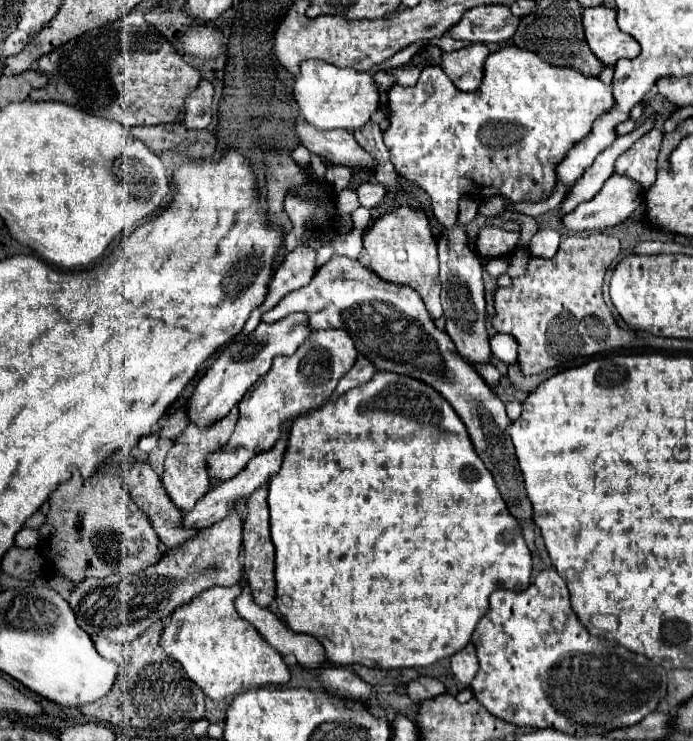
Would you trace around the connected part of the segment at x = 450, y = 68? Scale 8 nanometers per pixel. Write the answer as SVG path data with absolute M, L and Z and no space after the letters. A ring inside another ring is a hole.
M470 44L456 52L444 52L440 68L462 92L474 92L484 78L484 62L490 50L484 44Z

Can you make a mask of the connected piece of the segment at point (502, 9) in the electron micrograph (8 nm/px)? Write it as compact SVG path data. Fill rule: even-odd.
M490 4L468 10L458 24L452 26L454 40L470 42L506 42L518 28L520 18L510 12L508 6Z

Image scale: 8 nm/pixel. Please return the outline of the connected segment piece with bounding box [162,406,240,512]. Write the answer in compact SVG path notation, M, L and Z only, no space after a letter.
M234 406L234 410L230 414L226 414L226 418L222 418L222 422L214 422L214 426L210 426L210 430L198 430L198 426L186 426L186 430L182 432L182 436L174 442L174 446L170 448L166 462L164 462L164 488L168 492L168 496L172 498L172 502L184 510L190 512L194 508L194 504L210 490L210 478L208 478L208 470L206 470L206 456L210 452L214 452L216 448L224 446L236 426L240 412Z

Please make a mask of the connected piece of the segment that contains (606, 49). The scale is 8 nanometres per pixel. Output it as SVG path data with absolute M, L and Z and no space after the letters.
M606 6L586 8L582 24L590 50L606 66L614 66L620 58L634 58L640 54L638 42L618 28L616 10Z

